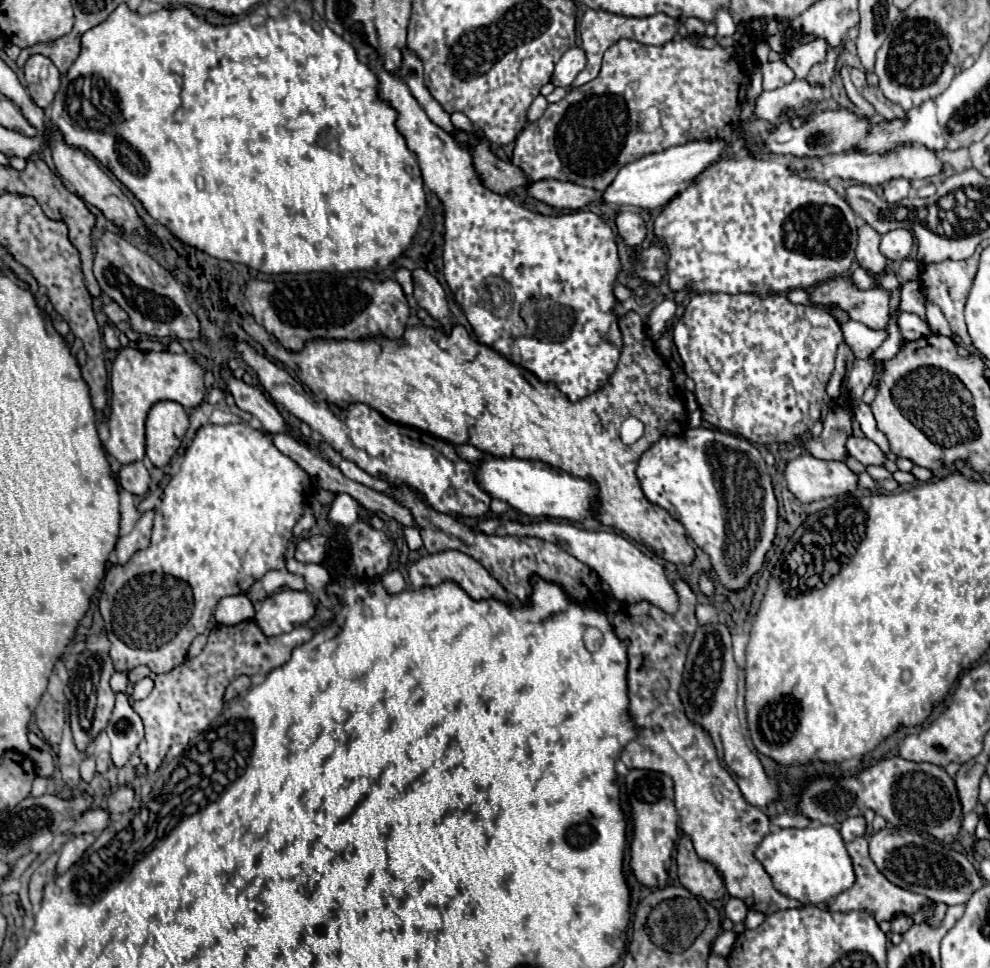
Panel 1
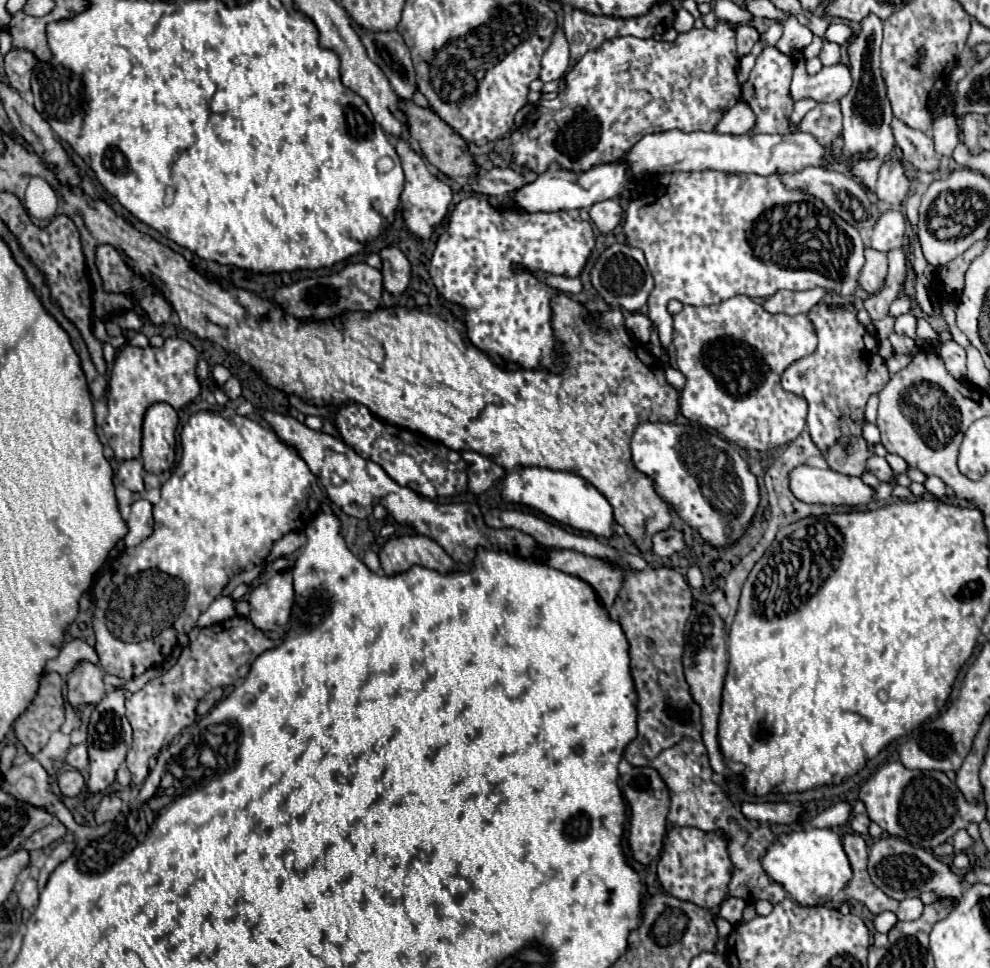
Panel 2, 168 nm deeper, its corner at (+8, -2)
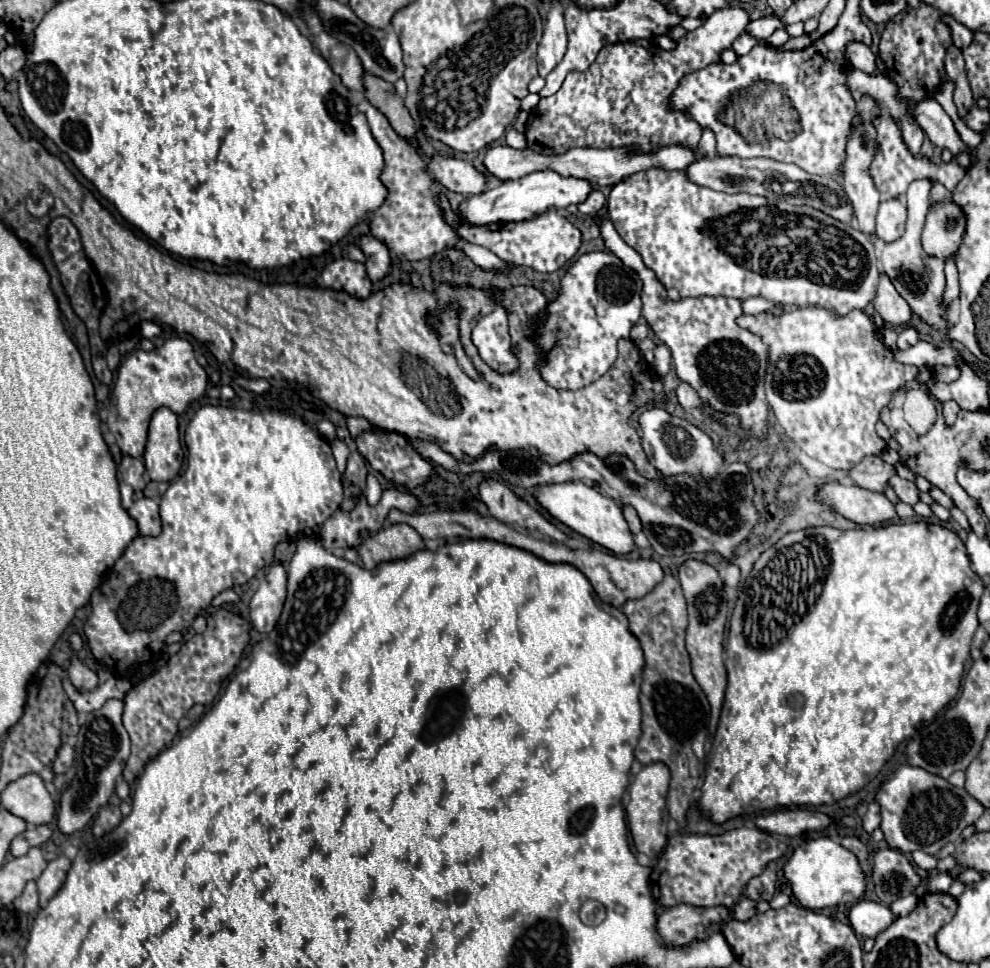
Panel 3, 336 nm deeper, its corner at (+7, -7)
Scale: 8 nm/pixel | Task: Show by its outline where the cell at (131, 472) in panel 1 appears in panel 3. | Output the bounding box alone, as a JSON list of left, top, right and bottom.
[121,456,145,490]

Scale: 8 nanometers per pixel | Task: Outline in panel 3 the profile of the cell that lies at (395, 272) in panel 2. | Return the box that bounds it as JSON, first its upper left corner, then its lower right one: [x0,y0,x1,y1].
[361,236,391,282]

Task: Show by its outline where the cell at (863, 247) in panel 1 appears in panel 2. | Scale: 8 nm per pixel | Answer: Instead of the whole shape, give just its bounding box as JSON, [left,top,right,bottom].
[860,247,888,295]

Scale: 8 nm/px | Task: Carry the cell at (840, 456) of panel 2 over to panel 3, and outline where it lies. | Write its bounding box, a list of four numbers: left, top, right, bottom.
[849,456,895,492]

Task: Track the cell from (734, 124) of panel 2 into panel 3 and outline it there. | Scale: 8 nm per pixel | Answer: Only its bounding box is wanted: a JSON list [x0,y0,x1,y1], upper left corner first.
[699,130,715,158]

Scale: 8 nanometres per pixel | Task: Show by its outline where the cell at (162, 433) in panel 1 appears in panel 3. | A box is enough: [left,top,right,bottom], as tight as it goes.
[143,408,183,482]

